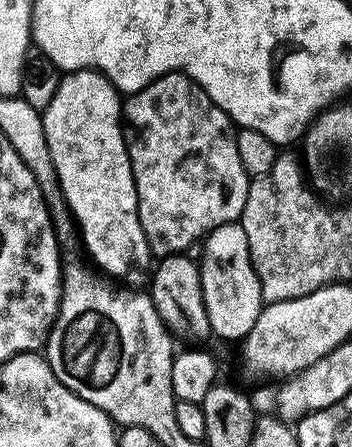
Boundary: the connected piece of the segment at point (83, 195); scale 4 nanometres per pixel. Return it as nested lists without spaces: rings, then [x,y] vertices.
[[[70,71],[61,78],[58,85],[58,93],[54,93],[54,101],[42,113],[44,116],[44,132],[46,133],[46,145],[50,151],[54,169],[56,170],[56,180],[60,183],[60,193],[66,207],[72,210],[72,215],[76,218],[76,223],[80,226],[80,235],[84,238],[84,247],[92,254],[92,259],[108,275],[124,275],[132,266],[144,267],[150,260],[146,233],[142,233],[142,225],[138,217],[138,197],[136,196],[136,186],[134,185],[134,173],[132,172],[132,161],[129,155],[129,144],[126,142],[126,131],[122,126],[122,95],[117,91],[116,86],[98,71]]]

